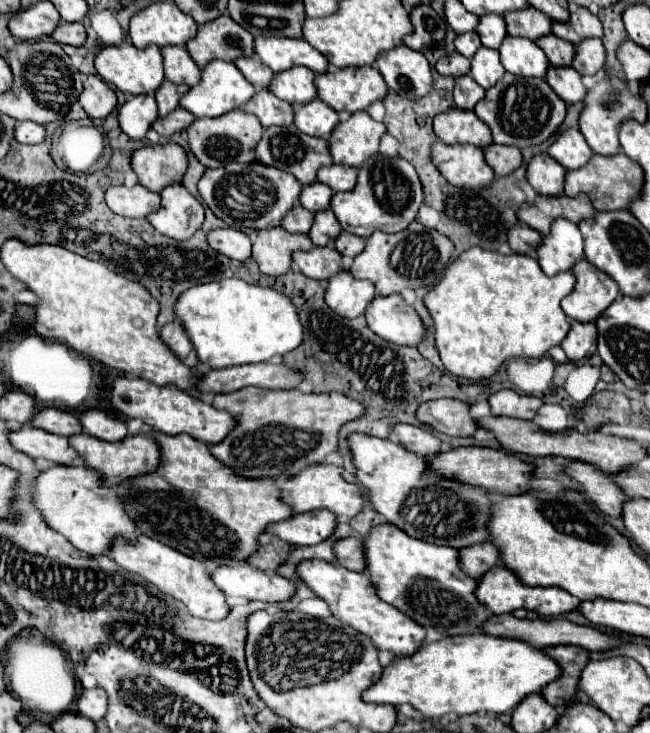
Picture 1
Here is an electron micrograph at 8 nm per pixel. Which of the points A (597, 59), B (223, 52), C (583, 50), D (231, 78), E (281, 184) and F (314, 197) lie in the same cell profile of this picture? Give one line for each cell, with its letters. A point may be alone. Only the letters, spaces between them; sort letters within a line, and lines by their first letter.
A C
B
D
E
F

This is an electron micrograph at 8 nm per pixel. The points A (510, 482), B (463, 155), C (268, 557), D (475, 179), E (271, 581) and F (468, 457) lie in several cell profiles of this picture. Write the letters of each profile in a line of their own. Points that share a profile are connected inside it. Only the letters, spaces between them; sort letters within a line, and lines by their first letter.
A F
B D
C
E

